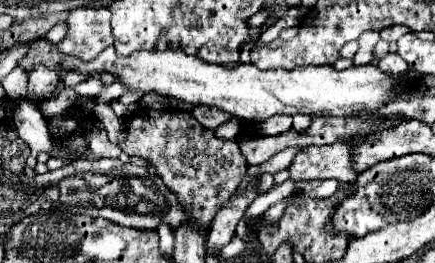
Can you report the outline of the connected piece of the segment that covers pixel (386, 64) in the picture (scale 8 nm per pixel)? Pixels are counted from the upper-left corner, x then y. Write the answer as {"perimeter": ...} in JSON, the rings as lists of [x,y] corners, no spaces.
{"perimeter":[[[388,53],[386,57],[382,57],[382,59],[378,61],[378,69],[384,71],[384,73],[388,73],[388,75],[402,77],[402,73],[406,73],[408,65],[406,65],[406,61],[404,61],[402,57],[398,57],[396,53]]]}

